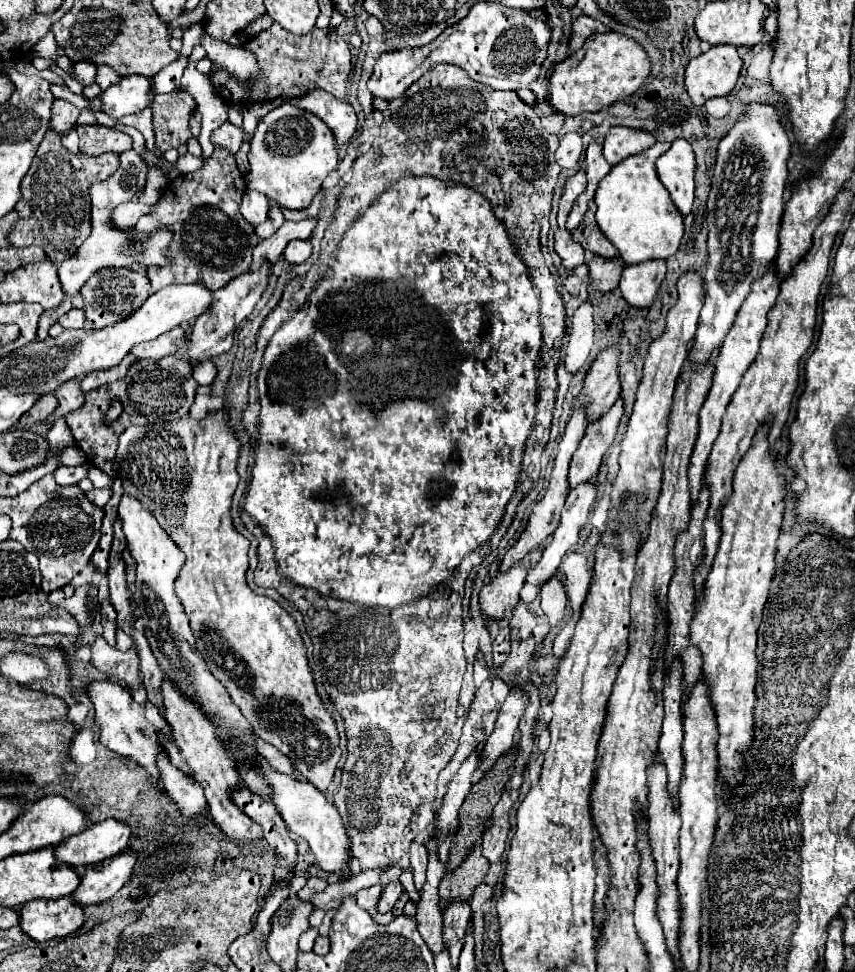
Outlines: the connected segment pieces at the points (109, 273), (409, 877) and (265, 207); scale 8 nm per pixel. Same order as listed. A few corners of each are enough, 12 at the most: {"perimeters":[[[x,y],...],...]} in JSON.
{"perimeters":[[[130,268],[102,270],[82,288],[90,328],[134,314],[150,280]],[[412,868],[402,870],[402,886],[415,903],[420,893],[414,886]],[[244,192],[240,212],[252,226],[268,218],[270,200]]]}

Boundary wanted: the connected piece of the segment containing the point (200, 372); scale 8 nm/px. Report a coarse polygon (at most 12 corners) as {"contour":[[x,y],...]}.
{"contour":[[212,362],[194,366],[194,380],[198,384],[212,384],[216,366]]}

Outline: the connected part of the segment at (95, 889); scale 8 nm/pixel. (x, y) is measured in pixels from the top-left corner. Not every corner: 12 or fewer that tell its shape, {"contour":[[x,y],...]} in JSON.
{"contour":[[134,850],[86,866],[72,894],[82,906],[110,900],[130,880]]}

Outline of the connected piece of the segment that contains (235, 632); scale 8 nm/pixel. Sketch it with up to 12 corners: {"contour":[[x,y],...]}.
{"contour":[[220,406],[120,434],[112,466],[186,554],[196,648],[318,790],[342,750],[294,618],[246,584]]}

